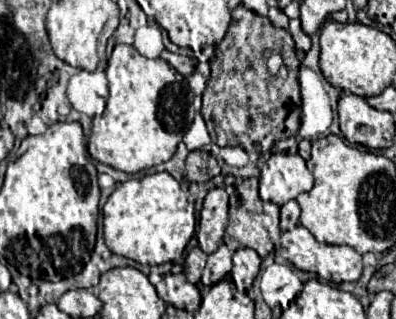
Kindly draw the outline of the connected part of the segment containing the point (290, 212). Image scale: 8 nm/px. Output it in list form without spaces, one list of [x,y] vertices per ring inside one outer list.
[[[289,200],[281,206],[281,230],[293,230],[299,224],[299,206],[295,200]]]

